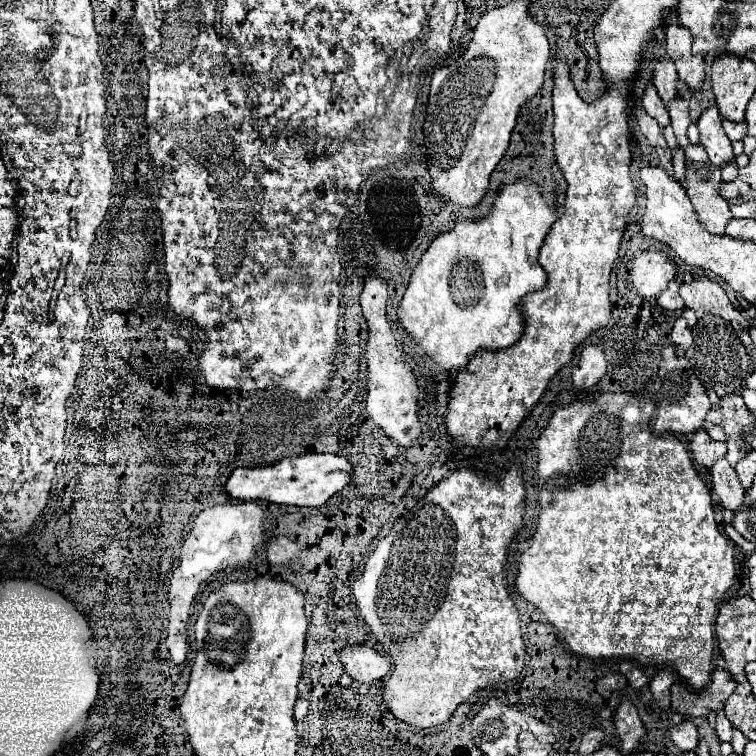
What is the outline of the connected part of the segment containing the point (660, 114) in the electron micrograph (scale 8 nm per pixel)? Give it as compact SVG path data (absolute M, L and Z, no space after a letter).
M648 84L648 86L646 86L646 92L642 94L642 106L644 106L644 110L646 110L662 128L670 124L670 116L668 116L666 104L660 100L654 84Z

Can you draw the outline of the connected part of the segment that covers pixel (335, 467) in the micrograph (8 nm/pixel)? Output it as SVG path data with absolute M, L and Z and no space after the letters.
M302 454L276 462L266 468L236 468L228 482L226 492L238 500L266 500L274 504L290 504L300 508L318 508L332 494L340 492L350 482L352 466L346 458L334 454Z

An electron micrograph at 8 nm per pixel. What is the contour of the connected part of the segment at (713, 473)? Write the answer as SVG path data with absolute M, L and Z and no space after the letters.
M720 458L714 462L714 466L710 468L710 480L712 480L712 490L720 496L722 506L736 512L736 508L744 500L744 488L740 486L738 474L728 464L726 458Z

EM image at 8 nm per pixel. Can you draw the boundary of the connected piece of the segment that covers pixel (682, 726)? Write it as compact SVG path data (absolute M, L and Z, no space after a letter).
M684 720L684 722L676 724L676 726L672 726L670 736L672 736L672 742L682 752L696 750L696 746L698 746L698 732L696 732L696 726L690 720Z

